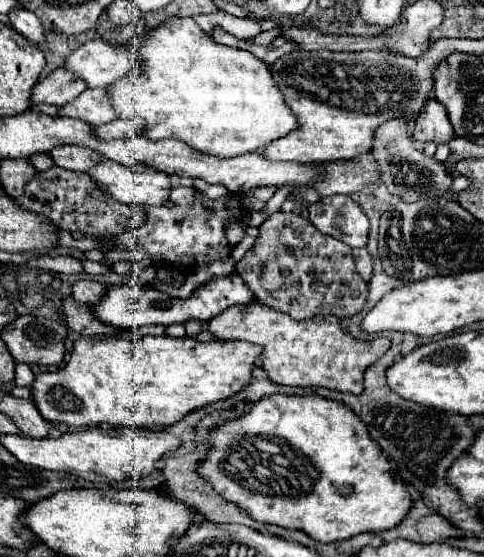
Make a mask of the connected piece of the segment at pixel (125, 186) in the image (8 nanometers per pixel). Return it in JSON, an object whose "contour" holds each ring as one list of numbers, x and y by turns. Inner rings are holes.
{"contour":[[103,159,101,163,97,163,91,171,89,177,101,187,105,189,113,199,121,201,121,203,135,203,135,205,171,205,169,203,169,193,171,193,171,181,169,175,153,169,153,167,145,167,145,165,119,165,115,161]]}

